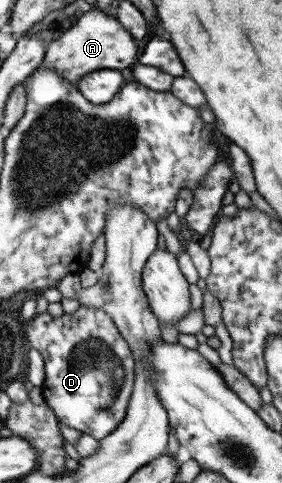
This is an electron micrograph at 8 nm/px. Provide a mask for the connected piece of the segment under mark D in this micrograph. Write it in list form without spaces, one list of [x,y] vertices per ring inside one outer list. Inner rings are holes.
[[[80,305],[73,314],[50,316],[36,315],[29,321],[24,332],[30,348],[35,348],[44,362],[44,379],[40,386],[44,403],[51,408],[57,422],[74,428],[99,440],[123,420],[134,383],[134,360],[125,339],[118,333],[111,318],[99,308]]]

